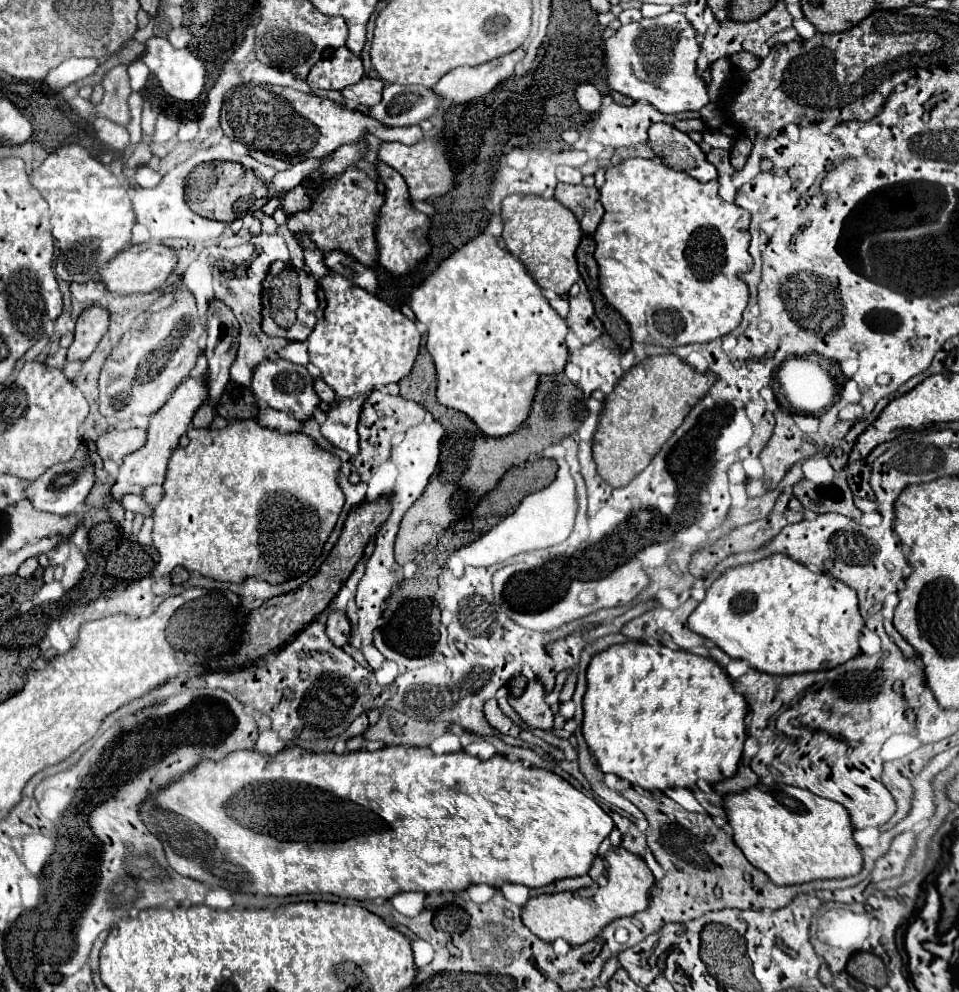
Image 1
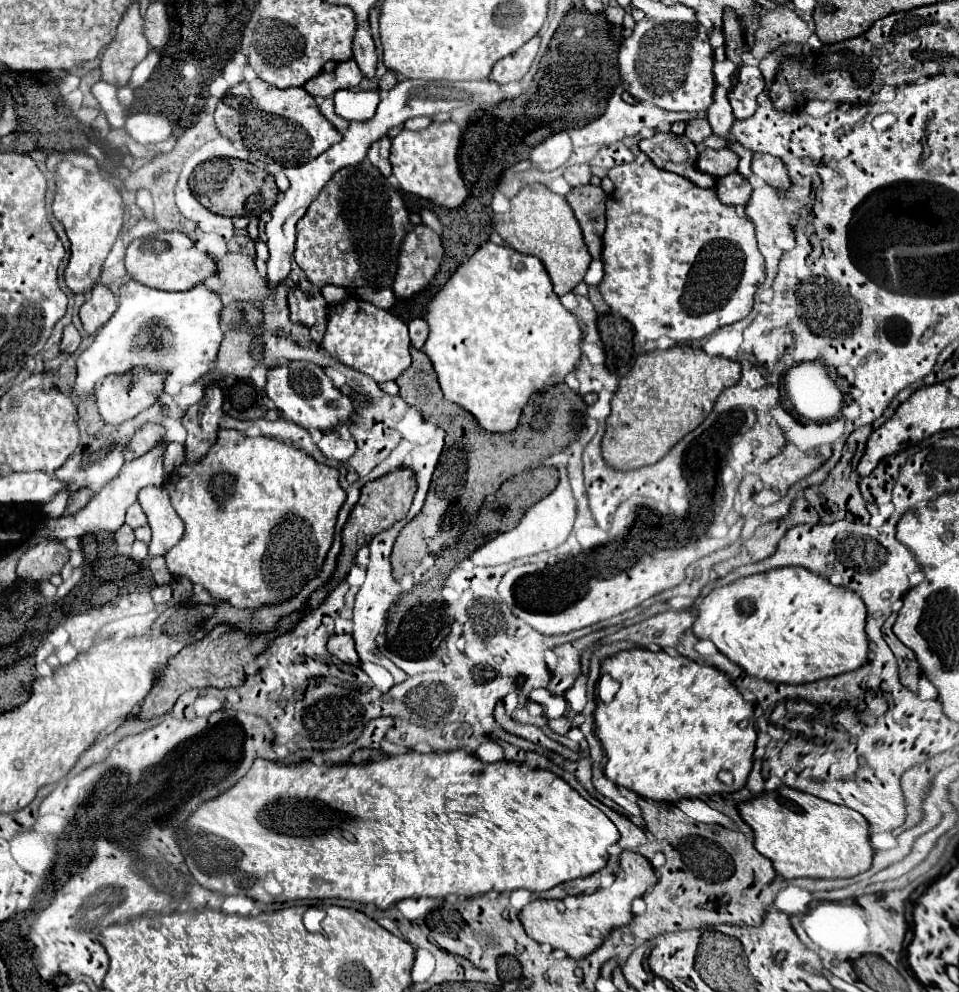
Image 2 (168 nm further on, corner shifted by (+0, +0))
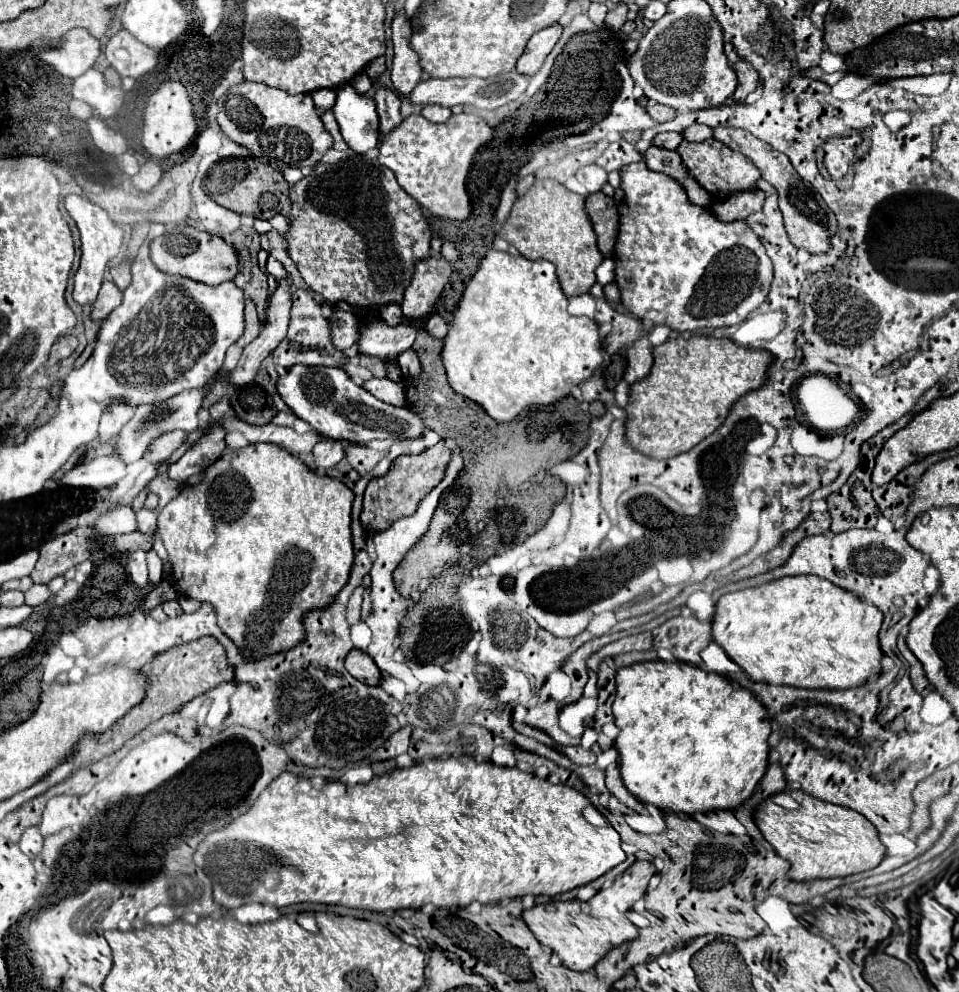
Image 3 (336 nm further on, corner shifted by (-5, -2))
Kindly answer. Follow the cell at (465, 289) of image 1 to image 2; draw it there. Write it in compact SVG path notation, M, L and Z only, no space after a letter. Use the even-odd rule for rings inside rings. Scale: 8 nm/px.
M486 241L428 305L426 321L430 335L424 353L432 359L442 393L448 401L470 411L478 423L494 433L508 433L518 427L520 413L534 393L544 393L564 381L582 357L582 327L574 313L566 311L552 291L552 281L540 259L518 253L512 247Z

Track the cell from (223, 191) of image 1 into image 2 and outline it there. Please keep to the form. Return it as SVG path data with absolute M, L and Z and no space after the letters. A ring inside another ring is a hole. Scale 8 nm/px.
M212 159L202 163L196 167L190 185L194 195L206 209L226 217L260 217L278 199L278 187L274 183L274 177L268 175L264 169L256 167L254 163L242 159Z

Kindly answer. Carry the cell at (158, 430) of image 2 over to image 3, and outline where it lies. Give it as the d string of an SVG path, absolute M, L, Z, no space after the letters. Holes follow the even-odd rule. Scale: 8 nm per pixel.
M167 431L161 437L157 437L151 443L151 461L159 463L163 459L169 459L171 453L185 441L187 433L185 431Z

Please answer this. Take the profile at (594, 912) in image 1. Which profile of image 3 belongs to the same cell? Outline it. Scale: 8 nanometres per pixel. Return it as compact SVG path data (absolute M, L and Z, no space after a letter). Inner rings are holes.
M637 859L621 879L615 879L615 883L607 889L601 889L593 899L587 901L587 915L579 911L579 905L571 905L571 913L549 913L545 905L535 905L529 911L523 911L523 921L531 929L531 933L537 937L541 945L551 947L573 971L587 971L589 967L597 965L605 953L611 951L611 947L621 945L623 941L637 937L637 927L627 919L627 911L633 907L637 899L641 899L647 891L647 885L651 877L655 875L655 865L649 861Z

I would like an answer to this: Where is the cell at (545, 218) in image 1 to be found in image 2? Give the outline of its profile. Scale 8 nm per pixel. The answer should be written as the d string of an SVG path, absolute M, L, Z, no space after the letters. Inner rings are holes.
M542 183L524 187L512 201L510 211L504 215L494 215L494 229L500 237L516 251L538 257L552 279L556 295L570 293L586 275L586 269L592 261L588 247L584 243L580 225L568 205L568 201L552 193Z

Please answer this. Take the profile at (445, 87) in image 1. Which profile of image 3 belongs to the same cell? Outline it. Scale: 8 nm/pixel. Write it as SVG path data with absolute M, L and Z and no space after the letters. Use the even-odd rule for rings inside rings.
M551 25L543 31L537 31L529 39L529 43L525 47L525 53L519 57L515 71L521 73L521 75L527 75L527 77L535 75L539 71L539 67L543 65L545 57L549 55L549 51L553 49L553 45L559 41L559 37L561 37L561 27L559 25Z

